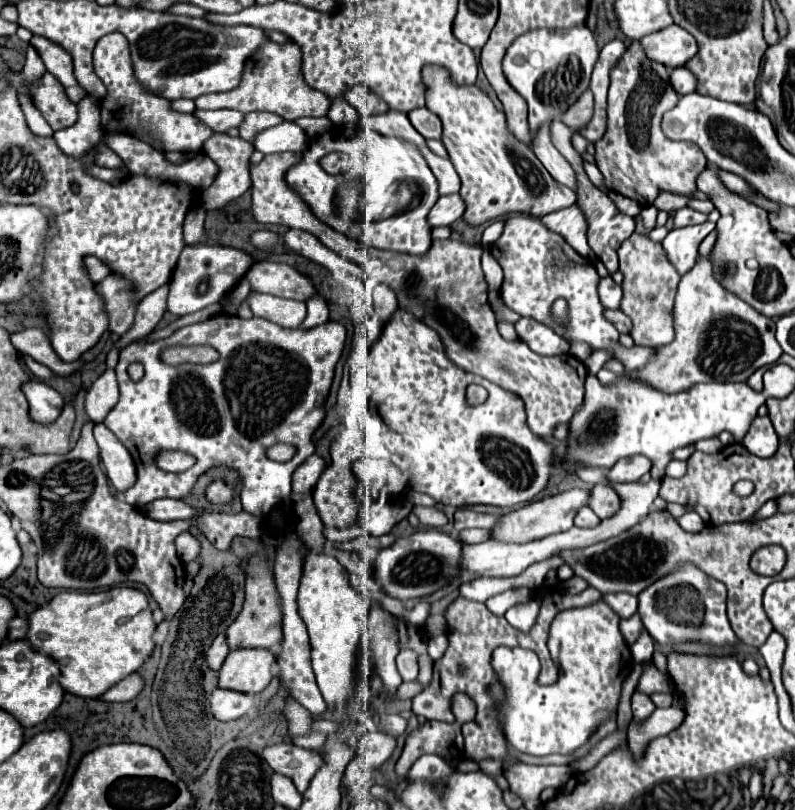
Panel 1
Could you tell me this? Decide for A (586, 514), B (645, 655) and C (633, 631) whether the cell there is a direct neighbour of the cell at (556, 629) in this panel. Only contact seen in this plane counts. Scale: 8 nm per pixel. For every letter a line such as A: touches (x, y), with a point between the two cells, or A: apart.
A: apart
B: touches (631, 654)
C: touches (622, 634)

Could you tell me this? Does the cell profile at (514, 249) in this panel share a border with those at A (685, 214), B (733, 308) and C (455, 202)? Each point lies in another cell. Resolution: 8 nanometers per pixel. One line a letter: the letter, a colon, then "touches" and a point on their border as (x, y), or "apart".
A: apart
B: touches (646, 364)
C: apart

